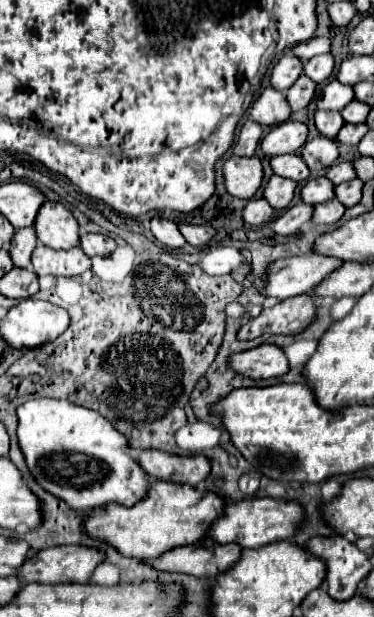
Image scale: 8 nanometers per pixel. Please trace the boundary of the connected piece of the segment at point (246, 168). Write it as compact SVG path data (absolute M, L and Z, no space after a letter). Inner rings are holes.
M232 155L226 159L224 167L224 185L232 197L252 199L262 183L262 163L254 157L238 157Z

